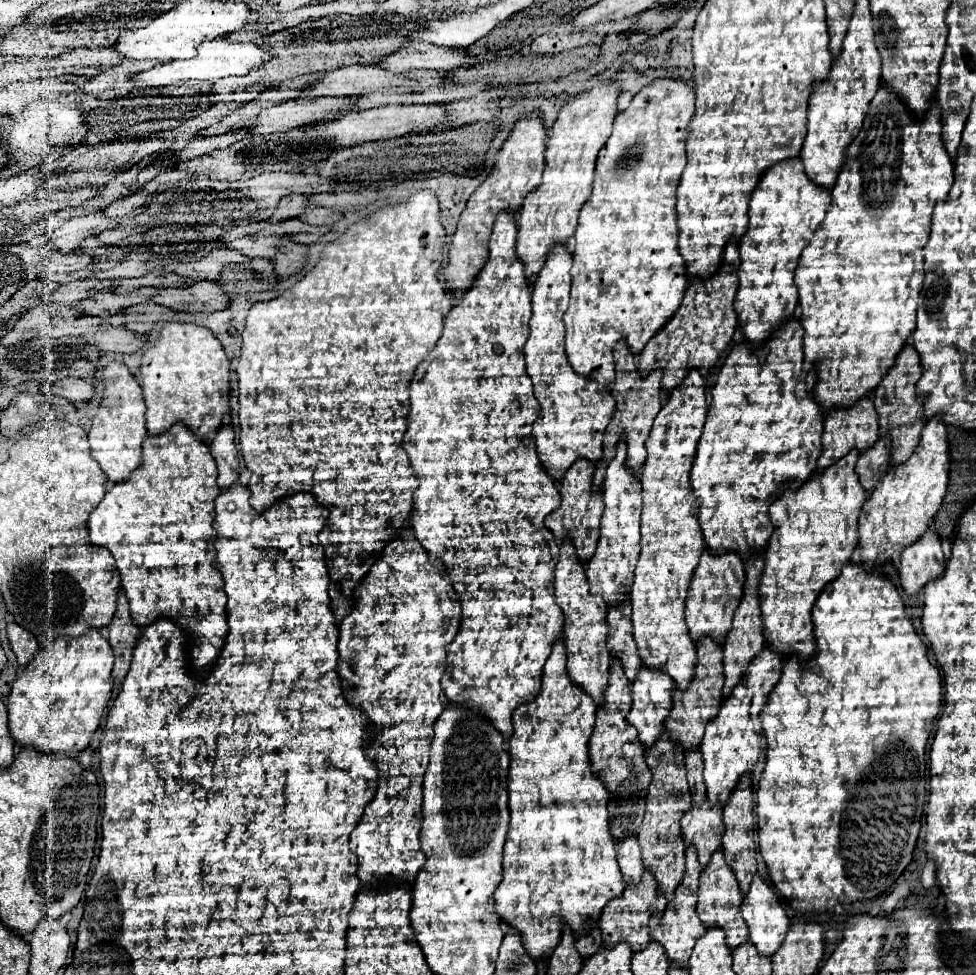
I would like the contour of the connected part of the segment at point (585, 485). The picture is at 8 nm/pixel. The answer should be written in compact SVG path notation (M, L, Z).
M577 460L565 472L565 478L559 484L559 494L561 494L559 510L545 518L545 526L553 532L553 536L559 542L567 538L573 542L577 550L577 558L581 562L589 560L589 556L593 556L593 548L597 548L597 532L599 532L599 520L603 512L603 494L593 492L593 472L595 472L595 464L587 460Z

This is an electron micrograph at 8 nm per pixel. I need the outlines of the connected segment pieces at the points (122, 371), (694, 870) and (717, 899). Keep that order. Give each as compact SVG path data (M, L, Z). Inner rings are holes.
M111 362L107 368L99 370L103 376L105 398L99 404L99 412L93 418L93 426L89 430L91 456L99 462L107 480L117 484L121 480L129 480L131 472L141 466L141 444L147 434L145 428L145 402L141 394L141 386L131 376L127 366L119 362Z
M689 848L685 852L687 856L687 870L685 870L685 878L683 878L683 888L687 888L687 892L697 892L697 880L699 880L699 874L701 874L701 864L697 860L697 852L693 848ZM689 882L693 882L689 886Z
M717 850L713 856L711 856L711 862L709 866L705 868L705 872L701 874L701 884L699 884L699 902L697 902L697 912L699 912L699 918L701 922L709 928L709 926L717 926L721 930L725 930L725 942L729 944L729 948L737 948L741 944L745 944L745 938L747 938L747 924L741 916L741 900L743 900L743 894L739 892L739 884L731 872L731 868L727 866L725 858L723 858L723 852Z

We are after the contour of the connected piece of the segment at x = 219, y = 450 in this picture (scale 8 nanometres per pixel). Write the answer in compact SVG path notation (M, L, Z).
M223 426L215 434L211 442L211 456L215 458L219 468L219 476L217 476L219 488L221 490L231 488L241 474L241 460L235 446L235 432L231 426Z

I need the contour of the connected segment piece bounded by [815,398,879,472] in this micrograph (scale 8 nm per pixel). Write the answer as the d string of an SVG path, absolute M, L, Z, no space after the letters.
M861 398L853 408L839 408L833 410L825 416L825 428L823 428L823 452L821 458L817 460L817 472L823 472L825 468L829 468L831 464L835 464L837 460L841 460L843 456L847 456L847 452L851 450L859 450L865 452L867 448L871 448L877 440L879 440L879 424L877 424L877 412L873 408L871 398Z

